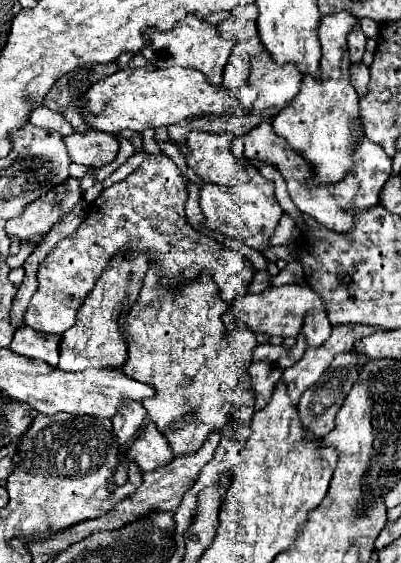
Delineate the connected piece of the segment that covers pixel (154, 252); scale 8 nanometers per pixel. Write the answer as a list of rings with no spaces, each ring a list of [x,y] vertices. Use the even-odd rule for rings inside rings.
[[[153,154],[123,182],[105,188],[93,202],[99,212],[91,210],[77,232],[61,240],[39,264],[39,288],[25,312],[25,324],[49,334],[63,334],[69,330],[75,324],[77,308],[115,252],[129,252],[125,254],[129,258],[133,252],[149,250],[149,260],[161,264],[163,274],[193,278],[195,274],[203,274],[203,270],[207,270],[207,274],[215,278],[221,298],[227,304],[243,296],[253,280],[253,266],[239,252],[223,248],[213,238],[193,230],[185,218],[185,202],[185,176],[165,154]]]

